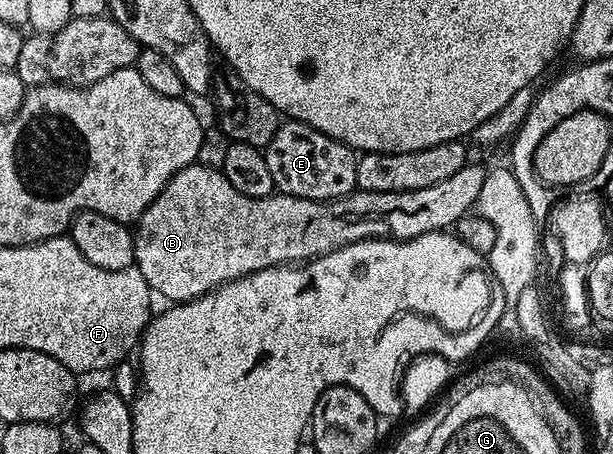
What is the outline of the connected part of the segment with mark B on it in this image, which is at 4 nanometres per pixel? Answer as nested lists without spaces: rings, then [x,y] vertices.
[[[193,164],[182,168],[169,180],[166,188],[158,192],[158,196],[134,226],[136,239],[135,266],[146,276],[146,284],[157,295],[160,294],[172,304],[189,302],[217,290],[222,284],[233,282],[247,274],[265,270],[271,266],[287,266],[303,264],[312,259],[334,252],[346,244],[354,244],[363,238],[394,238],[405,242],[407,238],[417,238],[435,230],[447,231],[455,227],[463,214],[469,213],[478,200],[478,192],[482,192],[482,184],[486,180],[488,170],[485,167],[466,164],[450,180],[442,180],[442,184],[430,184],[430,188],[407,190],[406,192],[366,192],[356,190],[345,198],[319,202],[318,200],[302,200],[298,196],[290,196],[273,192],[265,198],[242,196],[230,180],[226,180],[223,169],[214,166]]]

